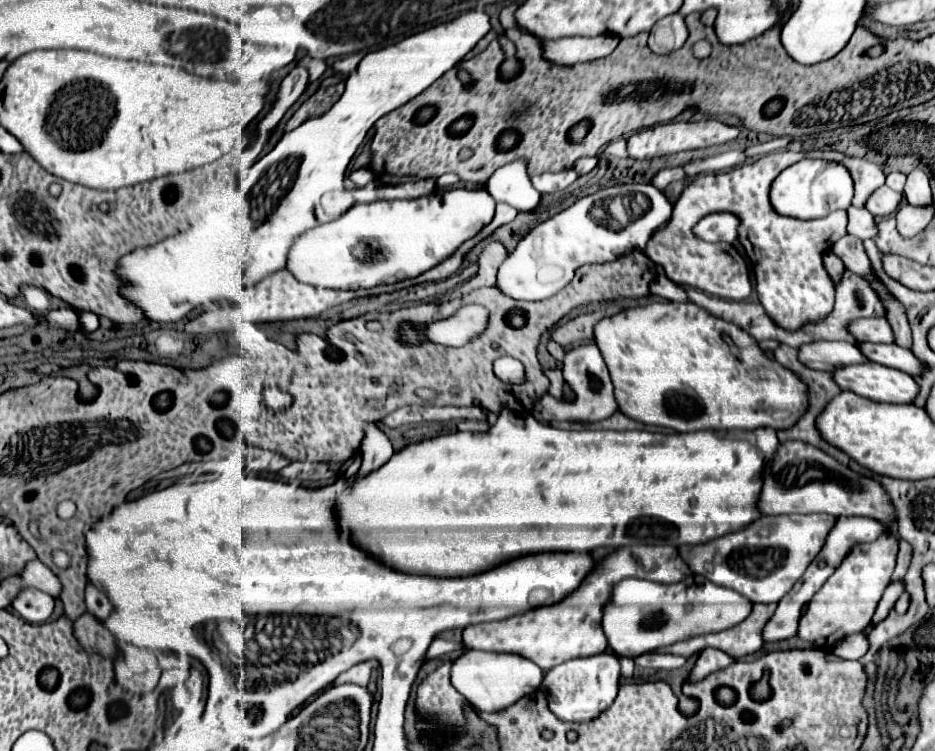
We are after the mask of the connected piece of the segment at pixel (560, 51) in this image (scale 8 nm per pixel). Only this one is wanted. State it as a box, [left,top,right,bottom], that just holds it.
[543,37,617,65]

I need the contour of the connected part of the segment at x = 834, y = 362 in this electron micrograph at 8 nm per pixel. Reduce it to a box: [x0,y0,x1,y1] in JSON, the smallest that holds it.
[799,341,867,371]

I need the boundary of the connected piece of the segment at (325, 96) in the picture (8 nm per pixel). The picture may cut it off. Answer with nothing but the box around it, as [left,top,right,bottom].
[285,83,343,131]

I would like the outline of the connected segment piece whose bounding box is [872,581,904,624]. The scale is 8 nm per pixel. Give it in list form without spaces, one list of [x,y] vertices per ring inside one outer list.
[[[903,581],[892,583],[885,589],[884,594],[879,601],[876,611],[872,617],[873,624],[877,624],[887,617],[889,611],[894,607],[897,599],[902,595],[903,592]]]

